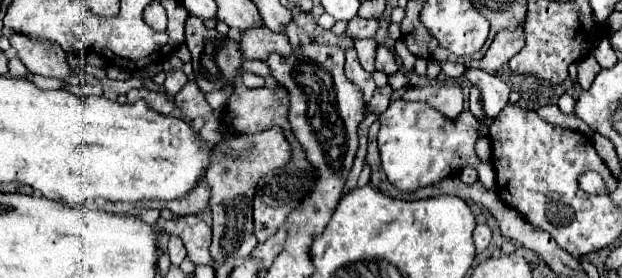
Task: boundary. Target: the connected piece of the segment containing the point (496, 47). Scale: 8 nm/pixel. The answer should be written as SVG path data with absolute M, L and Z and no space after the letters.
M518 26L516 30L500 30L494 36L494 40L492 40L486 56L482 60L476 60L476 62L474 60L466 62L464 66L466 68L480 68L480 70L484 70L488 74L494 74L504 64L508 64L508 60L514 54L518 54L518 50L522 46L524 46L524 30L522 30L522 26Z

